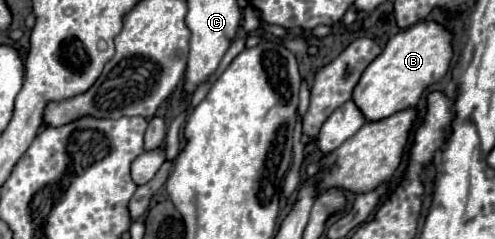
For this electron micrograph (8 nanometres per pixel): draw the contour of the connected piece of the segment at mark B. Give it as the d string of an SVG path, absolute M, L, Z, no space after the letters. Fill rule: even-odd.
M417 22L415 26L395 34L383 52L365 68L353 90L353 102L363 112L367 122L379 122L399 110L413 108L423 90L445 76L451 56L451 34L435 22Z

